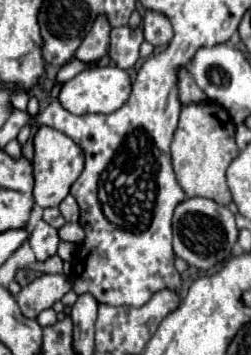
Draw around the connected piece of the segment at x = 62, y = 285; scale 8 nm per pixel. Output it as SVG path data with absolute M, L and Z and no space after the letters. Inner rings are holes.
M41 275L33 283L25 285L17 295L21 313L35 319L43 309L49 309L71 289L71 279L67 275Z

